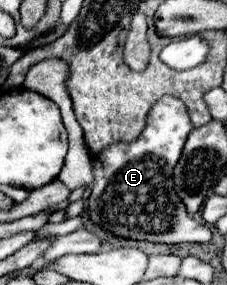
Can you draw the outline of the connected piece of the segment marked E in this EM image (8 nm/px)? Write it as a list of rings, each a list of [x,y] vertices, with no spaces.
[[[163,96],[149,114],[149,124],[141,132],[141,136],[127,144],[115,144],[107,148],[103,154],[93,156],[93,174],[95,182],[91,188],[89,196],[89,218],[109,230],[115,236],[121,238],[133,238],[133,240],[147,240],[147,242],[163,242],[163,244],[181,244],[181,242],[209,242],[211,240],[211,230],[205,224],[195,222],[187,210],[183,208],[183,202],[175,196],[173,190],[173,180],[171,180],[171,170],[175,168],[185,138],[193,130],[187,106],[175,98],[175,96]]]

